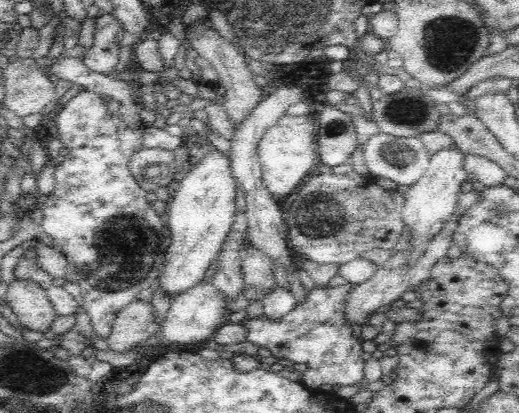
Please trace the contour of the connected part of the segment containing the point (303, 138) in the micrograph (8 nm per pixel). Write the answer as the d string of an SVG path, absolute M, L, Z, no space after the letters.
M281 116L277 124L265 132L265 138L257 148L257 154L261 163L263 184L277 202L301 188L311 168L320 162L315 137L309 116Z

